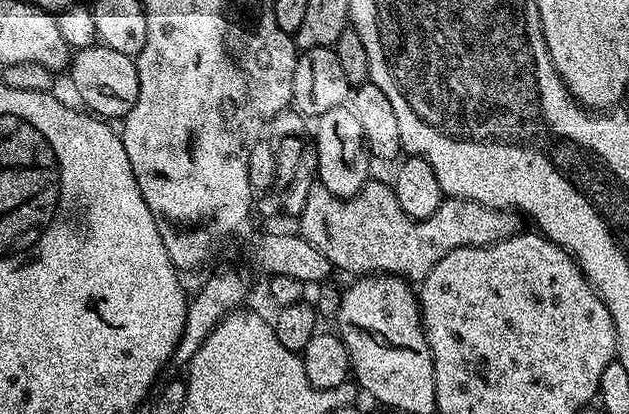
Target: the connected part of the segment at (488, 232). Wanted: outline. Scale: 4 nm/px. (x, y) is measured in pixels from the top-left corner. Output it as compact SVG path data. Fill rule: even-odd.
M370 180L366 182L365 187L360 190L355 196L350 198L340 198L335 196L331 192L327 192L327 188L323 188L323 184L318 181L314 181L308 192L305 193L305 202L301 206L301 212L299 215L299 221L301 221L301 227L299 227L299 233L302 238L309 241L315 248L319 248L319 252L323 252L323 256L327 256L330 267L336 268L337 266L341 270L346 270L347 273L353 274L349 276L368 276L370 274L396 274L398 278L406 280L423 280L431 272L431 268L435 268L435 264L439 264L439 260L443 260L443 256L447 256L452 250L458 250L459 248L467 248L468 246L490 246L496 242L502 242L507 240L511 236L522 233L523 221L522 215L515 210L500 210L499 208L491 208L490 206L484 206L478 202L472 202L466 198L450 198L446 197L439 204L439 208L435 209L435 212L431 216L427 216L426 219L415 220L409 215L405 215L403 209L399 206L399 201L396 199L396 192L394 187L387 181L376 182L376 180Z

